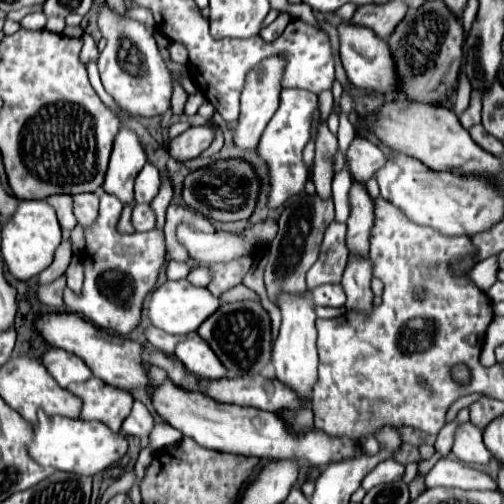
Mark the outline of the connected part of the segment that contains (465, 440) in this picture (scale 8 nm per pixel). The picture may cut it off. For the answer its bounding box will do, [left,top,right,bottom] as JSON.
[453,422,491,464]

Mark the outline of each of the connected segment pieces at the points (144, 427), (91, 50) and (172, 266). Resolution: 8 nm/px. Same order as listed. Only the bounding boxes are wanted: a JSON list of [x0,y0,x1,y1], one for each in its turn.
[[121,400,153,438],[81,34,99,64],[167,262,191,280]]

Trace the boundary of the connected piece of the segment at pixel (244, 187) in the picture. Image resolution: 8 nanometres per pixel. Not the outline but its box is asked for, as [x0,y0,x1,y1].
[183,160,259,222]

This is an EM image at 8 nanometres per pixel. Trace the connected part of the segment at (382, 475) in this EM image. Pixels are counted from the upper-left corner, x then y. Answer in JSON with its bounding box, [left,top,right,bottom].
[361,458,405,490]

